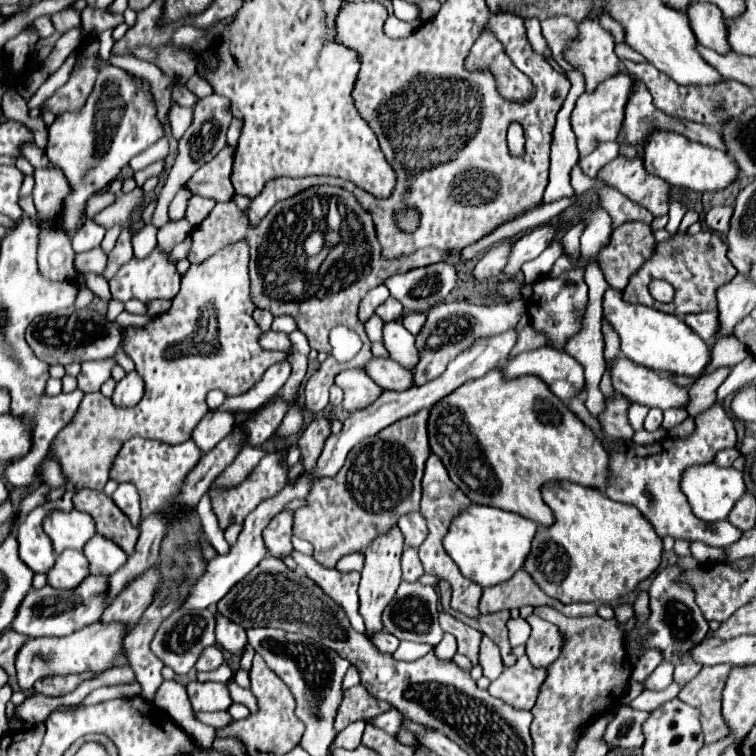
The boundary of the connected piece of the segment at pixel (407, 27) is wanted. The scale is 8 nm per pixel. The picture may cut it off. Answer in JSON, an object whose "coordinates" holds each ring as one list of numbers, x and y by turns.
{"coordinates":[[390,15,388,23,384,23,384,31,390,37,408,37,410,31,416,31,424,21,422,19,414,19,414,21,400,21,398,17]]}

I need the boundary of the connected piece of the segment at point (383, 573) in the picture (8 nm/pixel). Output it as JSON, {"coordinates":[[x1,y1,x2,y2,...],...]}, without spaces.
{"coordinates":[[394,527,394,531,390,531,386,535,380,535,378,539,374,539,374,543,370,543,366,547,362,579,360,579,360,587,358,587,358,597,360,597,358,613,362,615,362,619,366,623,366,637,368,639,374,633,384,629,384,625,382,625,382,611,394,599,394,595,398,591,398,585,402,581,402,571,400,571,402,551,404,551,404,539,402,539,402,533,398,531,398,527]]}

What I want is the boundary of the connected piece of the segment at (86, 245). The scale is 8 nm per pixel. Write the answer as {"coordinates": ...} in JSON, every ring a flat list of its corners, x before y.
{"coordinates":[[86,219,72,237,74,251,90,251,90,249,98,247,100,241,104,239,104,233,106,233,106,229,102,225,94,223,92,219]]}

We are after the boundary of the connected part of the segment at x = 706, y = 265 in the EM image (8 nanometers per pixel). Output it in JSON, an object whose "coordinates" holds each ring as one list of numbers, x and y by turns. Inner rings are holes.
{"coordinates":[[702,229,700,233,696,235,674,235,670,239,666,239,664,243,664,253,652,253,650,259,644,263,644,265,650,265,652,269,652,279,666,279,676,295,674,295,674,301,672,303,658,303,650,293,648,293,648,283,650,283,650,273,648,269,638,269,632,277,630,277,630,283,626,285,626,289,622,291,624,293,624,299,626,301,632,301,632,303,644,303,652,309,658,309,658,311,666,311,670,315,676,315,676,317,684,317,688,313,702,313,702,311,716,311,716,291,730,283,736,275,736,269,732,267,732,263,728,261,726,257,726,243,718,237,718,233,714,231,708,231,708,229]]}

